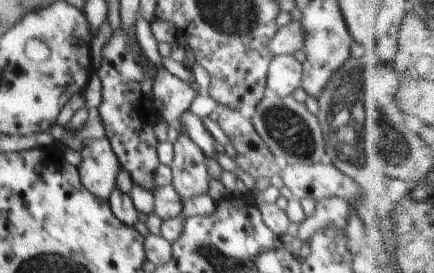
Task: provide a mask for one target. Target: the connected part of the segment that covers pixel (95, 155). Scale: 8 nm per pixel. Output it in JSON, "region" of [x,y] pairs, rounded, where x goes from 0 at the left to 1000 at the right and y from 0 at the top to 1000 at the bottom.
{"region":[[[244,498],[230,513],[194,513],[187,542],[180,637],[189,681],[228,729],[247,733],[267,689],[267,645],[279,623],[276,593]]]}

